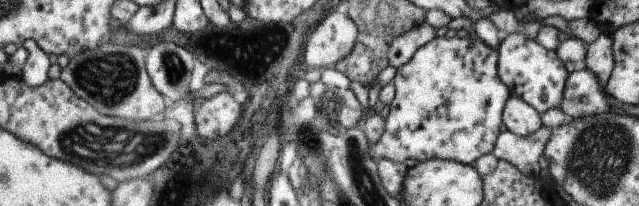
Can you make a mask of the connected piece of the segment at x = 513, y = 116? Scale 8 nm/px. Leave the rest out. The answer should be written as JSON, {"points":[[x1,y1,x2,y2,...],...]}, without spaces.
{"points":[[510,94,501,111,501,122,508,132,517,136,527,136,542,126,540,116,530,104]]}

